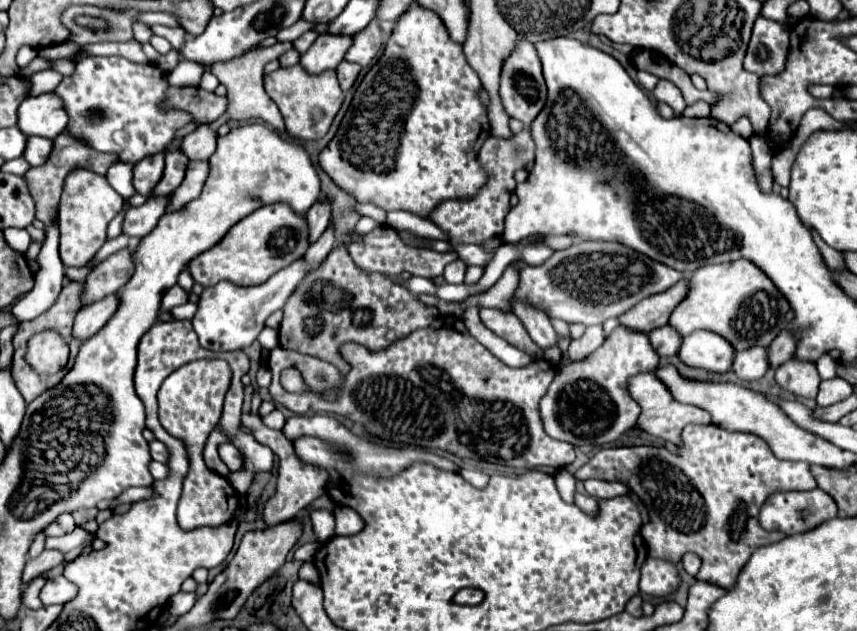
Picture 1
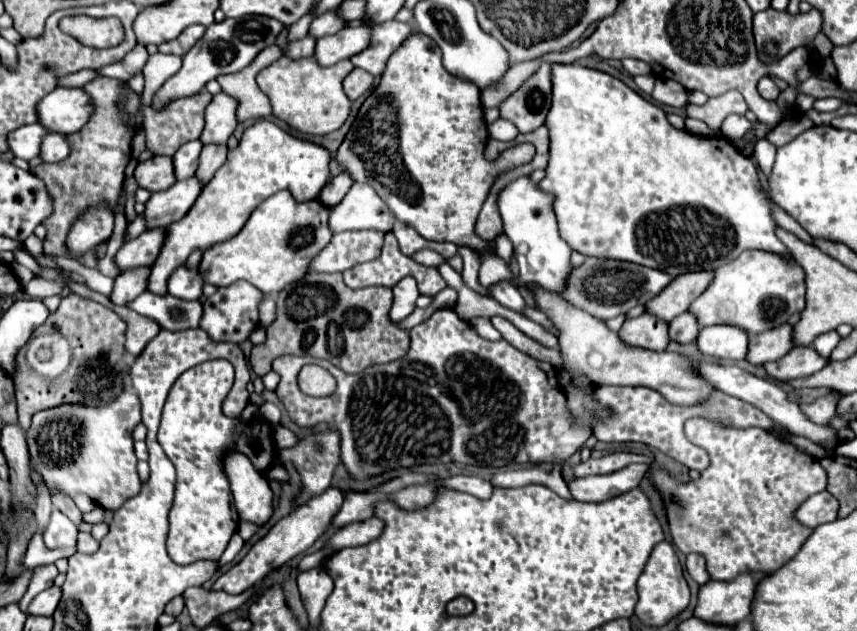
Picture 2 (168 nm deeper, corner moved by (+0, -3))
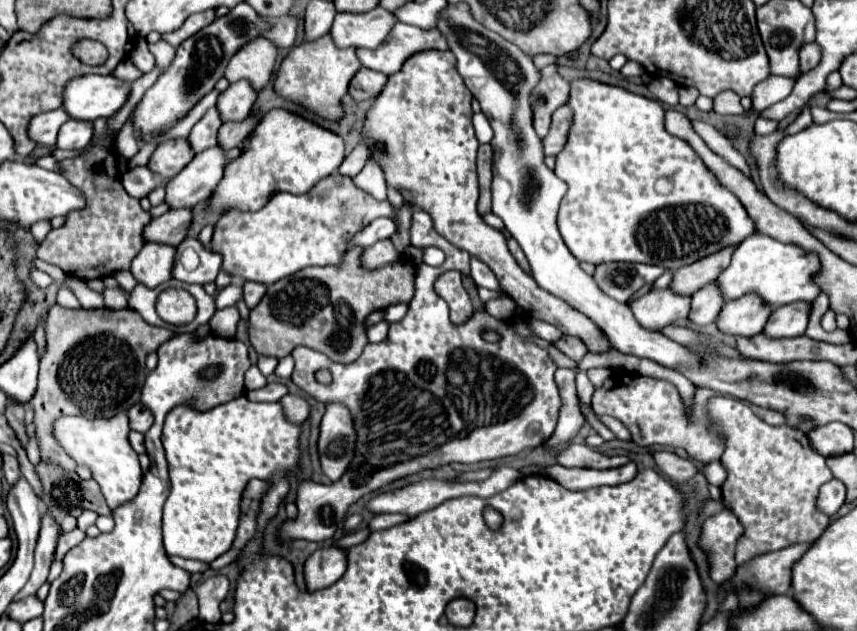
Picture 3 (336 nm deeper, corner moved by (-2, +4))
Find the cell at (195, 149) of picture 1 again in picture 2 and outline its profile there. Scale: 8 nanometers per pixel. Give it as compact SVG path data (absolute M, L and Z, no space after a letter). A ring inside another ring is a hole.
M217 93L213 101L209 103L209 109L205 111L205 129L199 137L203 145L225 145L229 135L237 127L235 117L237 101L233 97L227 97L225 93Z

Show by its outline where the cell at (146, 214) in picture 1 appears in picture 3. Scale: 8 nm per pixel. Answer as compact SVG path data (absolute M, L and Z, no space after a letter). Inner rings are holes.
M221 146L199 152L185 170L169 180L165 200L171 208L193 208L197 202L211 196L223 178L223 166L225 150Z

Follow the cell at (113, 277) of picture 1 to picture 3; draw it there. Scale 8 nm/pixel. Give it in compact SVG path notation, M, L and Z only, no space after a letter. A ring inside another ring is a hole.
M169 210L163 216L153 218L145 226L143 236L147 242L179 246L179 242L183 242L183 238L187 236L191 220L193 220L193 210Z

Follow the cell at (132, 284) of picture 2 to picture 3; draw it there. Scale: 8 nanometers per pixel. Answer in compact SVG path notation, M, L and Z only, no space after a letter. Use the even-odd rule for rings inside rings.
M147 242L143 250L135 256L131 264L133 276L149 286L157 288L159 284L171 280L171 270L175 264L175 248L167 244L157 244L157 242Z

